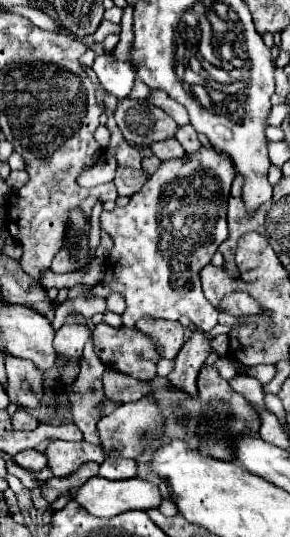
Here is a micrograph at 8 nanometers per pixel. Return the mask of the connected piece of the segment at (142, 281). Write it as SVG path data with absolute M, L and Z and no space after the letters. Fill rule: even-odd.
M200 147L196 153L186 153L180 159L162 161L160 169L132 195L126 207L102 211L100 229L112 237L114 247L110 251L110 269L106 269L102 283L96 283L88 295L106 299L110 293L120 293L126 299L126 310L121 315L126 327L135 327L142 317L178 321L182 315L188 315L200 331L210 331L218 323L220 311L238 319L262 315L260 303L247 292L231 292L214 307L204 299L200 287L202 267L210 263L220 243L228 237L226 201L234 177L232 159L214 147ZM162 211L184 211L184 223L176 223L176 233L166 231Z

